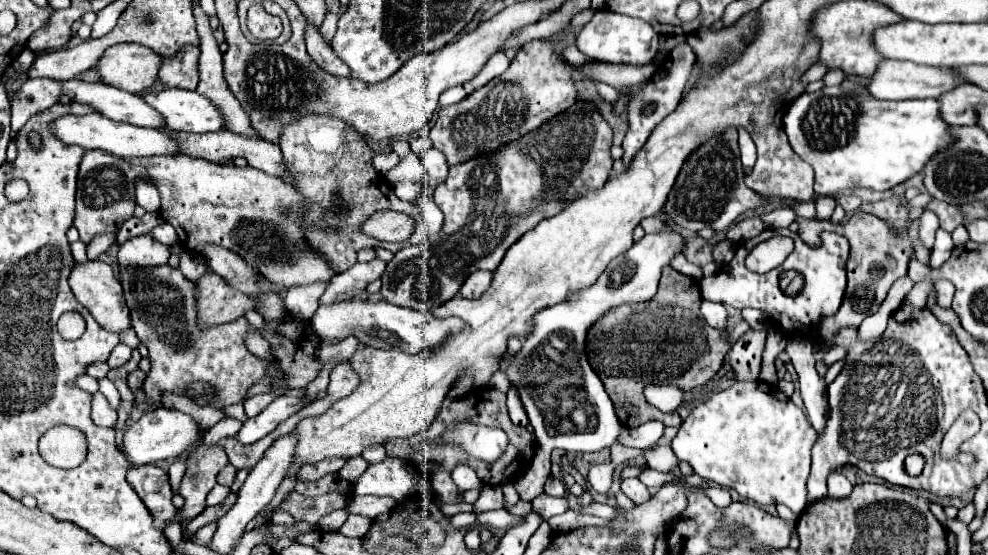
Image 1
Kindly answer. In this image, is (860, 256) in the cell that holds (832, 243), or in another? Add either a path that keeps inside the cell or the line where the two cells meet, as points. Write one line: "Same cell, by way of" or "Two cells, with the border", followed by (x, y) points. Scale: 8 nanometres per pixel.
Two cells, with the border (840, 307), (847, 285), (846, 263), (850, 254), (850, 244), (845, 236), (832, 232), (823, 232)

